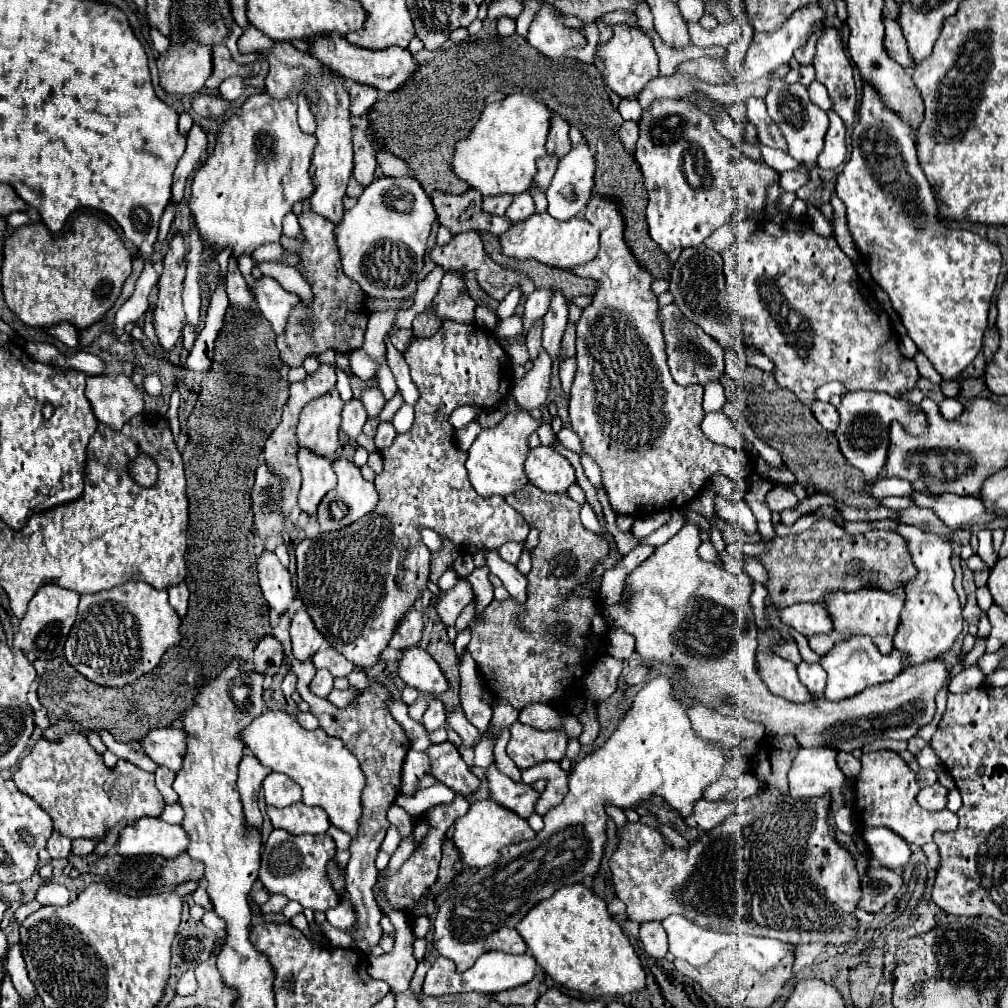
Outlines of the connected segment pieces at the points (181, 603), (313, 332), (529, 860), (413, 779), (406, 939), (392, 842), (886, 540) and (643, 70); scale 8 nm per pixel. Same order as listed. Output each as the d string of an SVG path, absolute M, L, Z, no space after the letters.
M167 587L167 593L169 593L169 603L171 603L171 607L177 611L179 617L183 617L185 611L187 611L189 593L185 591L185 587Z
M307 201L303 205L305 205L303 211L297 215L303 239L291 239L291 237L283 235L281 247L283 247L285 255L295 253L299 257L297 271L311 285L313 301L311 301L311 305L305 305L303 301L299 301L299 305L295 305L289 313L285 333L277 337L279 355L287 367L301 367L305 357L321 355L329 349L335 353L341 353L341 355L361 349L367 319L369 319L369 315L363 313L363 311L367 311L365 293L361 291L361 287L355 281L345 277L341 271L339 251L337 251L335 235L333 235L335 225L329 219L315 215L307 207Z
M655 677L643 685L643 689L635 695L631 709L619 721L613 735L593 753L585 755L579 763L573 765L569 775L569 793L565 795L563 803L549 809L543 817L545 827L531 839L517 845L507 845L501 851L497 863L491 863L473 875L459 881L441 903L437 917L433 921L433 947L439 955L451 959L457 971L467 971L473 967L479 955L487 951L503 951L503 953L525 953L527 945L517 933L515 925L535 907L541 899L551 897L561 883L575 885L581 883L585 877L595 877L601 865L603 849L607 843L607 819L605 813L607 805L619 807L621 811L635 807L641 801L651 801L651 797L661 797L667 807L671 807L677 815L687 817L693 811L695 801L703 797L703 789L717 781L723 775L723 747L713 747L703 743L691 729L687 719L687 705L681 703L673 695L673 687L667 677Z
M409 751L407 759L403 763L403 785L401 785L401 793L403 795L413 795L417 789L417 781L421 777L425 777L429 769L429 757L423 751Z
M377 891L375 899L381 907L381 913L387 915L391 919L391 923L395 925L395 947L391 953L385 953L381 957L369 957L369 975L373 979L383 979L387 981L387 985L393 991L405 991L409 989L409 981L415 973L417 961L413 957L411 945L413 945L413 933L411 933L411 925L405 917L405 913L395 911L385 897Z
M391 825L389 829L387 829L387 835L385 835L385 841L383 841L383 845L381 845L381 849L383 851L387 851L389 855L393 855L393 851L399 847L399 843L401 843L401 833L399 833L399 829L395 827L395 825Z
M819 517L807 531L797 535L785 535L785 537L773 537L771 545L765 553L757 555L769 573L769 581L765 583L769 597L773 599L775 607L789 607L799 601L809 603L823 603L825 595L831 591L857 591L859 587L879 587L885 591L893 591L897 585L905 587L909 579L915 577L915 567L911 563L911 555L907 551L907 543L899 533L893 533L889 529L871 529L867 533L847 533L845 529L837 527L831 519Z
M615 25L613 27L613 39L599 47L599 51L595 53L595 59L599 61L599 69L605 77L605 83L619 95L619 97L635 97L651 79L655 79L659 75L657 69L657 53L653 49L651 39L627 25Z

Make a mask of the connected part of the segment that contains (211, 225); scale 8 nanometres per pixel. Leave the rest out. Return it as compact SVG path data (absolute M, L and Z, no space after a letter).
M267 93L247 97L247 101L223 123L211 157L207 157L193 175L189 207L207 247L205 261L209 261L209 255L213 255L215 249L221 251L223 247L231 247L233 257L239 257L241 253L253 253L255 247L263 243L279 241L281 221L291 211L291 205L313 193L313 181L309 175L313 147L315 137L305 135L299 129L297 103L291 97L274 99Z

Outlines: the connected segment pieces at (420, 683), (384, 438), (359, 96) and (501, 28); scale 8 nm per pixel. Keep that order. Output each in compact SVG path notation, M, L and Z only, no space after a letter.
M421 647L405 649L397 663L397 677L405 681L405 685L419 689L421 693L441 695L447 691L447 679L435 659Z
M379 423L377 433L375 433L375 445L377 445L377 453L381 453L383 449L391 447L393 439L395 439L395 427L393 423Z
M351 83L349 95L351 95L351 113L353 115L363 115L365 111L369 111L371 103L377 101L379 91L375 87L367 87L367 85L361 85L361 83Z
M499 17L497 19L497 31L501 37L515 33L515 21L511 17Z

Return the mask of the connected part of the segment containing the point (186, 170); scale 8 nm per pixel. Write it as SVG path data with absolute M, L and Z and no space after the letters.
M193 125L193 129L189 131L189 137L187 137L185 153L179 159L175 175L173 175L171 203L179 203L181 201L187 177L199 167L199 163L205 159L205 155L207 155L207 135L201 131L199 125Z

